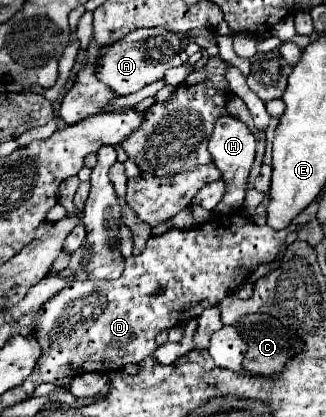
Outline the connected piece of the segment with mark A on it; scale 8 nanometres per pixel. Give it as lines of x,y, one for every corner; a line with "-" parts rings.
141,28
137,32
129,32
129,36
121,38
111,48
107,48
105,56
99,60
97,78
109,84
119,96
133,94
143,86
161,80
167,68
181,66
183,62
179,50
181,50
181,38
165,28

